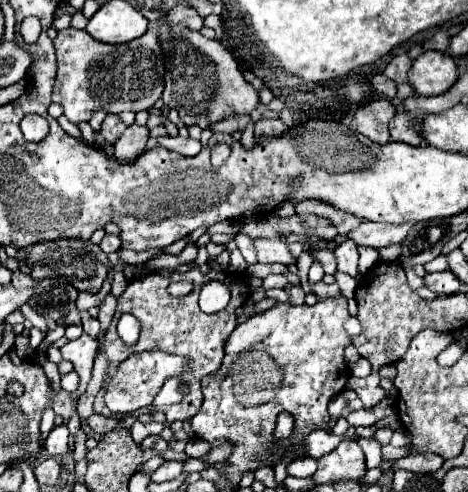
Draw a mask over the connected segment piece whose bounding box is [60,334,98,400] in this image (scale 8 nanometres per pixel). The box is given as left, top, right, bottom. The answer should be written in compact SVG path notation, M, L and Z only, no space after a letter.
M82 334L80 338L66 342L62 348L62 358L70 360L74 364L74 370L80 376L80 390L72 392L72 398L78 400L82 396L82 392L86 390L88 382L90 382L90 374L92 374L92 364L94 364L94 356L98 352L98 342L94 338L90 338L88 334Z

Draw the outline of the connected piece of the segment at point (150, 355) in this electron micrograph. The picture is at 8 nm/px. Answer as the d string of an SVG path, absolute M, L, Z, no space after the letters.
M152 350L152 352L142 352L142 354L132 354L130 358L126 358L116 376L108 382L108 390L106 390L106 406L110 408L110 412L114 414L132 414L144 406L150 406L156 398L156 394L160 392L162 384L168 378L182 378L184 374L190 372L190 358L186 356L178 356L178 354L166 354L160 350Z

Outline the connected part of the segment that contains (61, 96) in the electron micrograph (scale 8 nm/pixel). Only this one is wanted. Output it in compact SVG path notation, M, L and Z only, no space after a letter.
M150 22L148 32L144 36L136 38L134 42L126 42L126 44L118 44L118 46L98 42L92 36L88 36L84 30L74 30L74 28L60 30L58 36L54 38L58 74L56 74L56 82L54 82L52 102L60 104L64 108L64 116L72 124L88 122L96 110L120 114L124 110L140 112L140 110L152 108L164 92L164 50L160 46L160 28L158 26L160 26L160 22Z

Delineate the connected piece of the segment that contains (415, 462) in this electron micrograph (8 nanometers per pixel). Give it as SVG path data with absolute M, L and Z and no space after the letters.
M414 454L406 456L394 462L392 470L410 470L410 472L436 472L444 464L444 458L434 456L434 454Z

